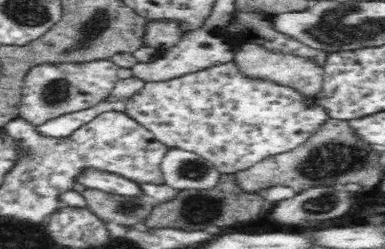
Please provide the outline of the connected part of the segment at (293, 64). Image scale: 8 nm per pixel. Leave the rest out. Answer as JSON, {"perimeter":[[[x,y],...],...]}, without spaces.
{"perimeter":[[[244,43],[238,46],[234,60],[239,62],[240,69],[245,74],[252,74],[253,77],[265,77],[273,81],[280,82],[281,85],[293,86],[303,93],[312,94],[321,91],[324,84],[325,68],[323,63],[319,63],[316,57],[303,57],[296,53],[285,53],[275,51],[268,46],[257,43]]]}

